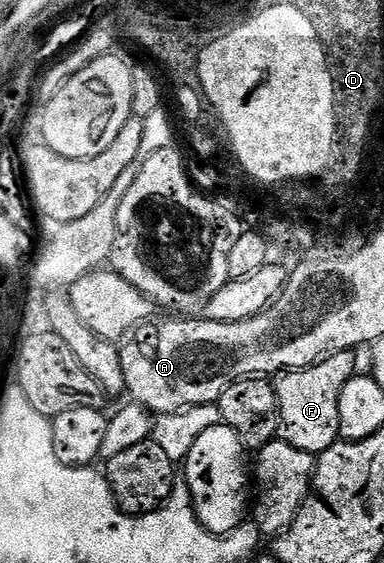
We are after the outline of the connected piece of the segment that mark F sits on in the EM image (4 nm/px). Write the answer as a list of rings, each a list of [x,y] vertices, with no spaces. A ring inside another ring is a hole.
[[[355,350],[331,353],[307,369],[283,371],[273,378],[272,384],[278,396],[278,431],[281,440],[300,451],[315,455],[323,453],[339,440],[340,391],[359,370],[358,355]]]

